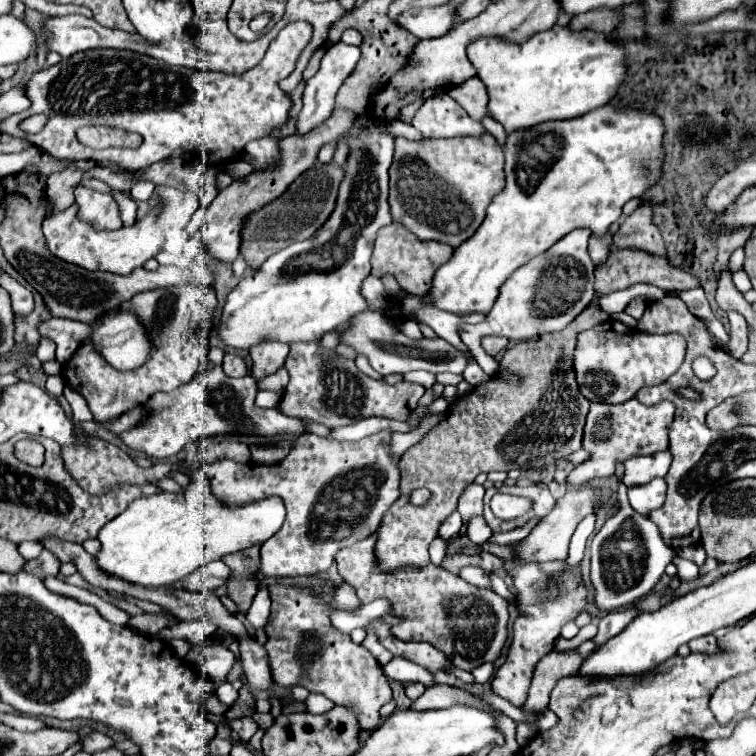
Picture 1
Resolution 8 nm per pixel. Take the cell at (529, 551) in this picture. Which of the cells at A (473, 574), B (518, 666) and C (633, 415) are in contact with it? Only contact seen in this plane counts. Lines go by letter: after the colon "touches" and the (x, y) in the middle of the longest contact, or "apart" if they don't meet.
A: apart
B: touches (532, 561)
C: touches (577, 488)

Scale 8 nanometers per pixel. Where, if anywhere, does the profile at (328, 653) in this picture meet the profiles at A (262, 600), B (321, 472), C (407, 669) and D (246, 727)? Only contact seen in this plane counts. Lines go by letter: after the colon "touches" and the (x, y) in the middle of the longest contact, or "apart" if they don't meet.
A: touches (270, 604)
B: touches (270, 578)
C: touches (384, 673)
D: apart

